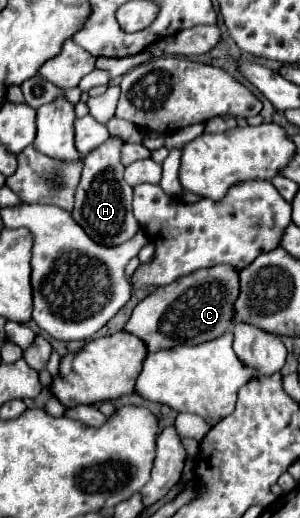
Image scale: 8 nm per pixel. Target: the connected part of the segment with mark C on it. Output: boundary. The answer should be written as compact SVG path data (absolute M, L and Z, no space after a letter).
M230 265L200 269L192 275L176 279L172 285L160 287L140 301L128 323L126 333L144 341L148 351L170 349L174 345L200 345L224 335L232 325L232 303L238 297L238 271Z

